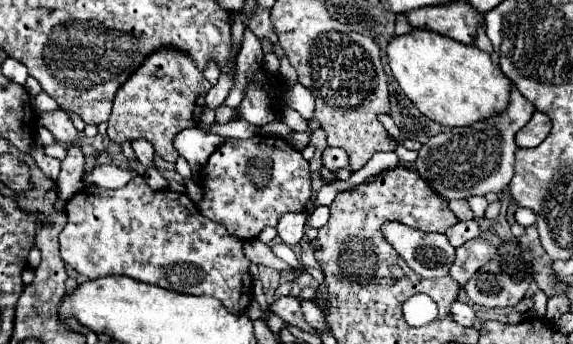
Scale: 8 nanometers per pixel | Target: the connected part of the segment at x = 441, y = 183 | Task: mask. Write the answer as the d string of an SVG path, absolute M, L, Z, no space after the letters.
M512 89L508 111L490 117L474 127L450 129L440 133L422 145L416 161L416 171L426 183L444 199L468 199L474 195L500 193L508 187L514 173L514 151L516 133L528 123L528 101Z

